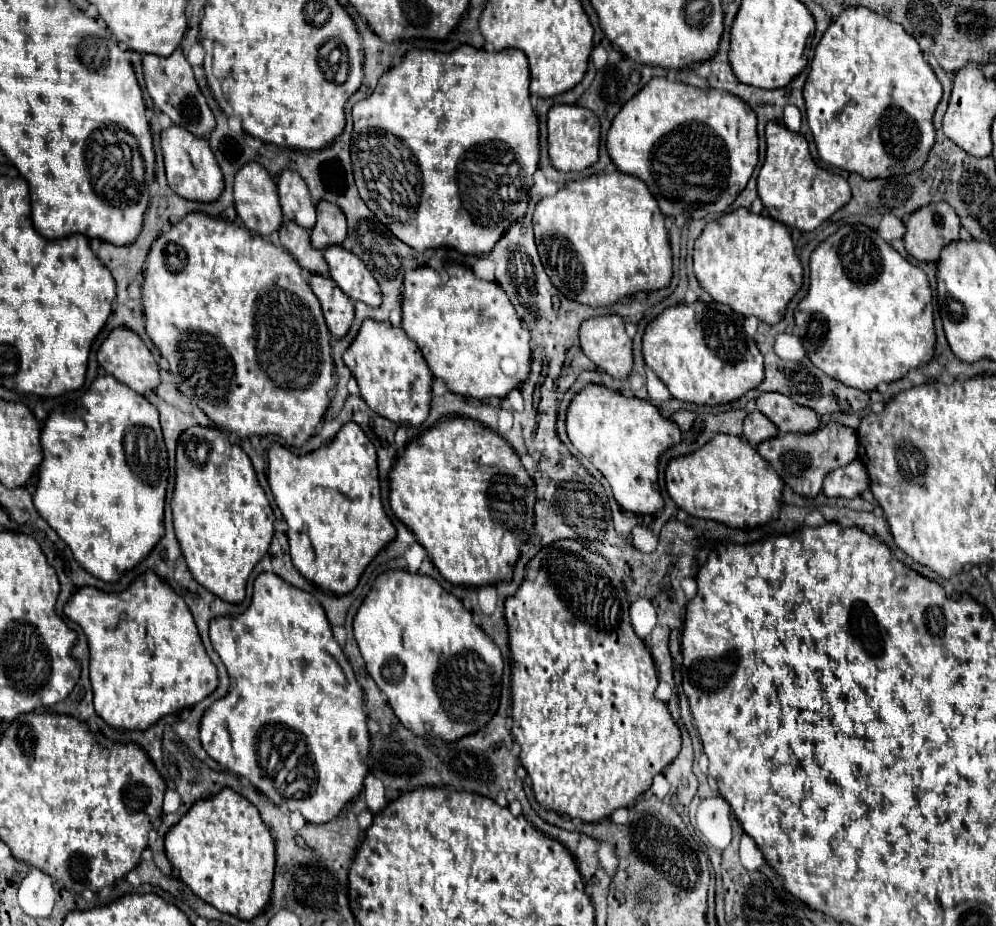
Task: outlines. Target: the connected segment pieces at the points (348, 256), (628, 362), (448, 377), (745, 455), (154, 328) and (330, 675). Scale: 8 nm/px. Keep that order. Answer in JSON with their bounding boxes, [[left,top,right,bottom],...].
[[323,245,381,307],[579,315,633,379],[401,263,529,399],[665,433,783,527],[143,213,335,447],[199,573,369,825]]

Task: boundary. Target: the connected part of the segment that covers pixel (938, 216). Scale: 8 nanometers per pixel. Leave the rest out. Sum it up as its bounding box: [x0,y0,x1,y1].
[905,203,959,261]

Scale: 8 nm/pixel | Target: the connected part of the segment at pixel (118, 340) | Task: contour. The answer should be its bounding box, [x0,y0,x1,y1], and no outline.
[97,327,159,395]

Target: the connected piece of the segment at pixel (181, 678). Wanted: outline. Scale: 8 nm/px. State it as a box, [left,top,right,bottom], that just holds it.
[63,571,217,729]

